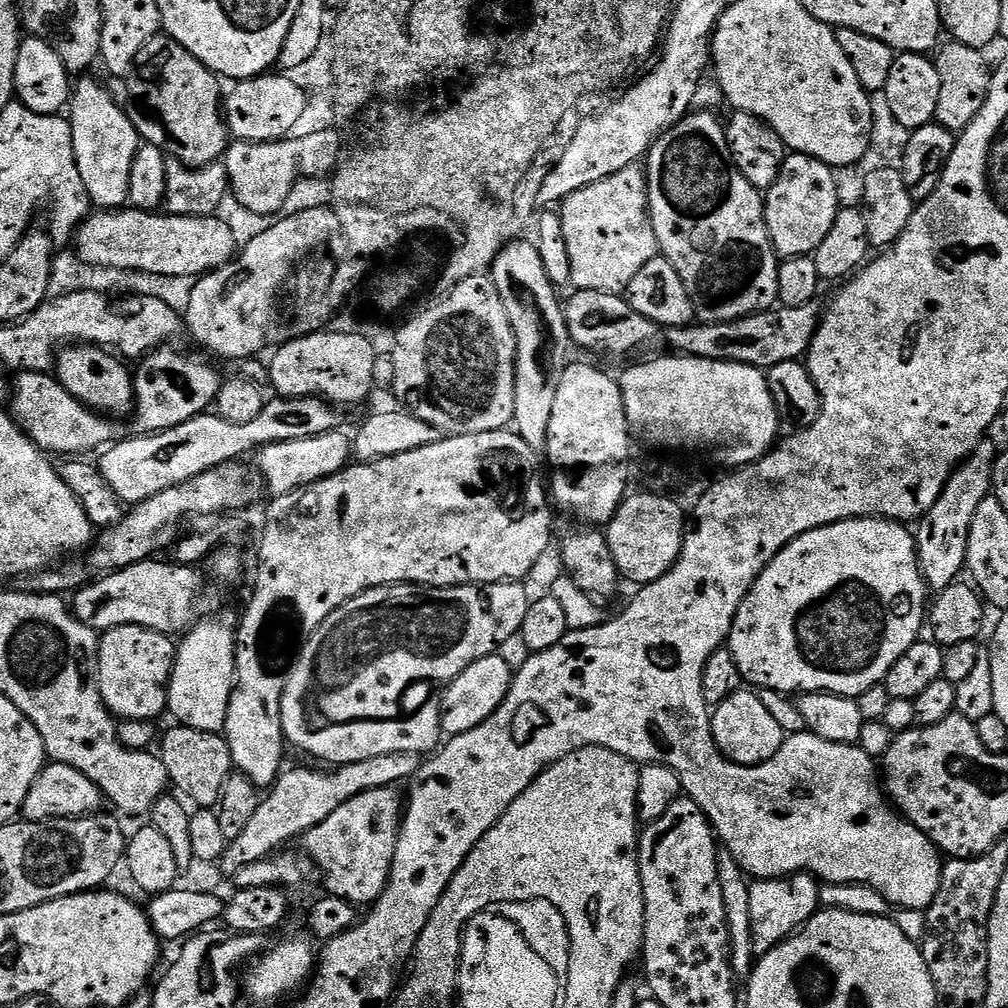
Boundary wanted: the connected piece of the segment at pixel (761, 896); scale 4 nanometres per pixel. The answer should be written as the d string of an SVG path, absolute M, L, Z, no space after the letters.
M796 873L779 880L756 880L750 890L750 930L754 934L757 957L765 956L784 940L803 928L807 920L821 911L820 884L811 873Z

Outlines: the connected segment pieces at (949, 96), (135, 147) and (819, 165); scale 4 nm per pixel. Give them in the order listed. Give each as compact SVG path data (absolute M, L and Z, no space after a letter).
M955 42L941 43L935 53L934 63L940 75L935 123L941 124L948 132L964 132L970 126L970 122L978 118L978 110L986 106L994 68L993 65L988 65L988 60L984 56L986 55L983 51Z
M88 78L77 79L80 81L78 81L77 84L75 81L74 87L70 92L70 113L72 112L72 116L70 115L70 123L72 125L72 145L74 146L74 158L76 159L76 165L78 166L78 174L82 174L82 186L86 186L86 194L88 195L89 201L91 201L91 203L95 205L97 209L120 210L128 204L128 191L130 190L130 170L132 169L132 163L138 154L138 150L140 149L142 141L140 135L138 134L138 130L134 130L134 126L130 122L127 111L115 103L108 88L105 87L103 83L99 84L99 82L96 80L84 79Z
M801 152L785 155L784 171L780 173L774 186L767 189L764 196L764 222L770 230L777 256L781 258L812 256L818 250L818 246L822 246L822 238L826 238L826 234L830 234L830 226L834 226L834 220L842 207L836 176L837 173L834 169L829 164L823 164L818 158Z

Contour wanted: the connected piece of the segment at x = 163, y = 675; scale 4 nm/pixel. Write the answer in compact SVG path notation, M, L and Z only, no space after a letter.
M118 626L103 633L98 683L109 713L120 720L159 721L159 716L168 712L168 679L172 676L176 649L173 637L142 626Z

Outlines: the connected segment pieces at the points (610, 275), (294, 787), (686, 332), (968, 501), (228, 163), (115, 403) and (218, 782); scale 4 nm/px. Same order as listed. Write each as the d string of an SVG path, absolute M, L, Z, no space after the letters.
M638 166L628 167L610 177L592 183L565 198L560 206L564 238L571 264L571 287L580 291L598 290L623 295L639 270L659 255L657 234L648 212L648 179Z
M395 752L378 754L378 758L362 758L362 762L342 764L326 770L330 772L319 772L316 768L290 769L291 767L281 771L280 777L261 799L258 811L250 817L250 823L242 829L242 834L228 841L228 849L225 850L222 861L225 874L228 878L235 877L246 866L279 853L283 844L290 843L295 836L296 839L303 837L305 832L318 826L318 822L326 822L326 818L330 818L338 806L350 802L350 798L366 790L391 788L411 781L421 763L421 757L415 752Z
M813 302L806 306L777 306L767 312L756 312L734 322L705 324L693 322L681 328L667 329L669 349L686 356L697 356L707 360L734 361L751 368L767 370L778 366L778 362L790 362L807 357L808 347L816 336L822 319L822 308Z
M988 438L981 440L980 445L971 452L967 460L963 460L960 464L953 467L952 477L946 482L946 486L942 490L938 502L934 502L934 506L919 521L918 527L920 529L915 529L916 557L920 563L920 573L925 584L928 585L933 593L946 590L950 585L957 583L965 571L968 562L970 522L974 522L974 513L977 512L978 506L982 506L982 502L987 496L993 495L992 471L996 465L998 448L995 448L990 441L991 439Z
M325 130L292 140L270 140L263 144L239 139L229 143L222 161L228 171L230 192L242 206L254 214L279 213L297 180L301 177L327 177L337 167L342 156L342 136L339 131L331 131L336 130Z
M73 343L59 349L54 365L55 375L74 398L78 398L87 408L95 408L101 414L112 418L124 418L134 408L134 376L119 355L94 344Z
M172 726L168 733L163 733L158 744L158 755L166 766L171 787L183 794L204 810L212 810L219 805L222 786L226 778L232 775L234 765L228 749L228 742L219 732L203 732L183 726Z

